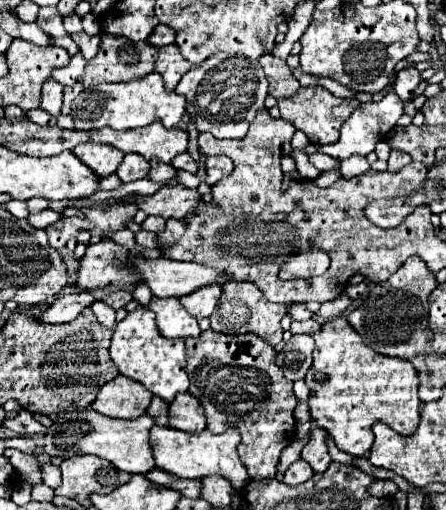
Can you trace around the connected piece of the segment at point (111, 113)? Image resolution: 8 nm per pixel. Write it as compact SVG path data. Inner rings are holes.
M149 73L143 79L129 83L101 83L89 89L83 89L77 99L71 103L71 113L75 121L73 129L93 131L93 129L135 129L145 127L153 121L161 121L165 127L175 127L185 115L185 97L163 87L159 73Z

